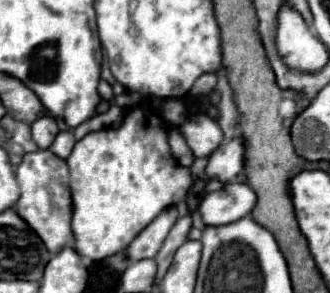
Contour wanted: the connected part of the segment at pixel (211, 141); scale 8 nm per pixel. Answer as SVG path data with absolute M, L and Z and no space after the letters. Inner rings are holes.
M205 114L189 116L181 124L181 134L197 158L211 156L211 152L215 152L225 138L219 124Z

